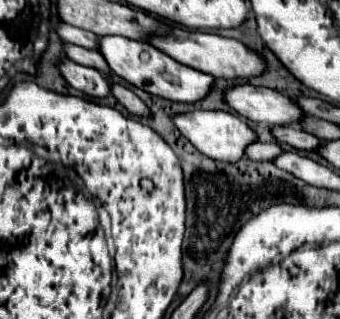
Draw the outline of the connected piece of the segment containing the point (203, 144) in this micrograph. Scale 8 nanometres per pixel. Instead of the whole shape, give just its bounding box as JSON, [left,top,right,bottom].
[174,110,258,164]

